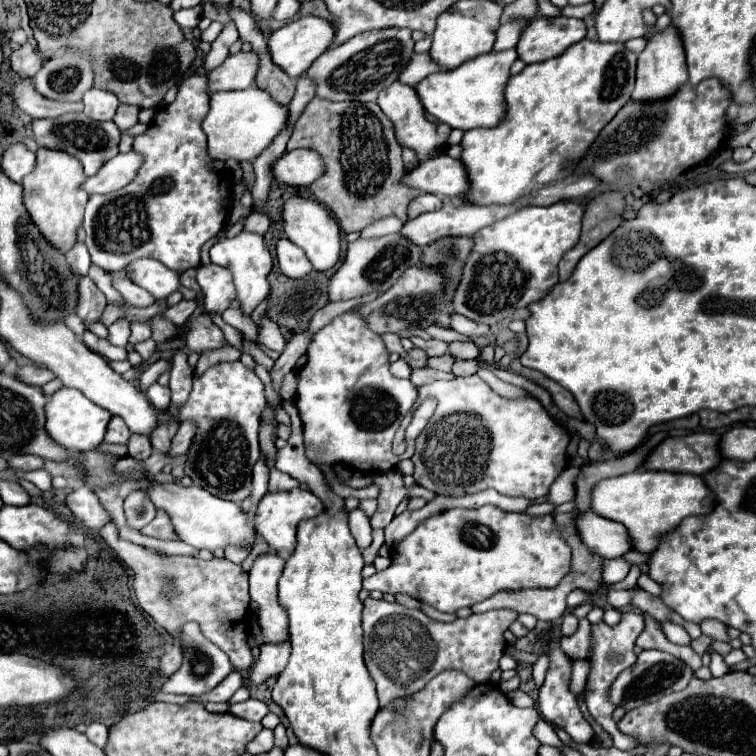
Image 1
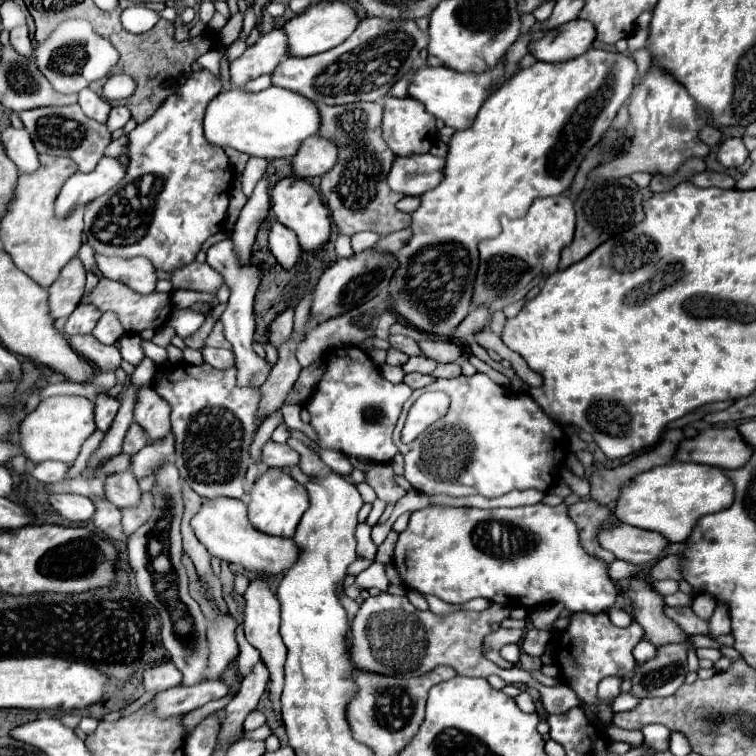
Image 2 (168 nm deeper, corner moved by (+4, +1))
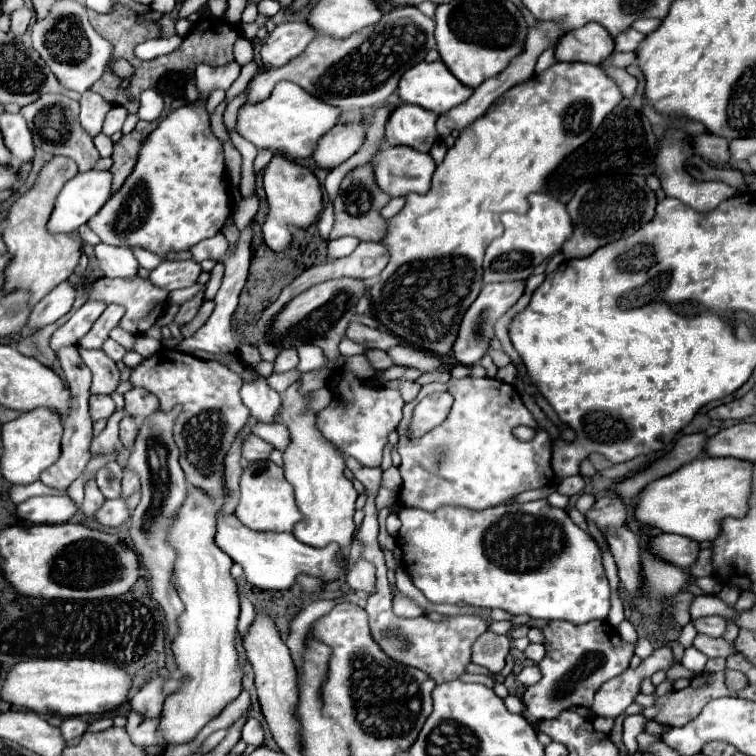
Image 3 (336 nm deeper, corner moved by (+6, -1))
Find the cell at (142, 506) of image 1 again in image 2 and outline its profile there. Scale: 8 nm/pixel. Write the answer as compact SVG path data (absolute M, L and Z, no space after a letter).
M130 471L122 473L112 473L104 479L104 491L110 503L116 507L132 507L140 501L140 489L138 481Z

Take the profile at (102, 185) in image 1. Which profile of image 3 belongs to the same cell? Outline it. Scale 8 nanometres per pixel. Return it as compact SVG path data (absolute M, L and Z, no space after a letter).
M86 171L72 177L60 191L56 207L48 221L52 233L72 233L84 225L94 213L100 211L106 199L112 195L110 171Z

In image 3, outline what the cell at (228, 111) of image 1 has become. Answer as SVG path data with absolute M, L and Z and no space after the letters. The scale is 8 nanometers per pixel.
M280 81L266 101L258 101L258 105L242 105L238 109L234 131L258 149L270 149L288 159L306 159L314 153L318 139L338 123L338 115L340 109L310 97L310 93L294 83Z

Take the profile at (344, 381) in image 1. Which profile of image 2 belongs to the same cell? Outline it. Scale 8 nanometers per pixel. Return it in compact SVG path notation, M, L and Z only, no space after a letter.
M340 347L330 351L328 371L306 405L312 415L310 425L318 433L318 445L324 449L344 451L346 455L356 455L358 459L390 463L396 455L392 431L402 405L410 395L412 389L408 385L394 385L386 381L360 347Z

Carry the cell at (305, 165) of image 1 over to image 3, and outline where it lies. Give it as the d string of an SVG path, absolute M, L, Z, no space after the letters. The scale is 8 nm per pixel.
M360 123L360 125L334 125L334 129L330 129L320 141L318 141L318 147L312 155L316 167L320 169L326 169L326 171L332 171L334 167L342 165L348 157L352 157L362 141L364 141L364 129L366 125Z

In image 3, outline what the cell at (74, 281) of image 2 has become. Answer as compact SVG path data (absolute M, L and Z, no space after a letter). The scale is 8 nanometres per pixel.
M62 281L38 305L32 307L28 327L46 327L48 323L54 323L72 309L74 299L76 299L76 283Z

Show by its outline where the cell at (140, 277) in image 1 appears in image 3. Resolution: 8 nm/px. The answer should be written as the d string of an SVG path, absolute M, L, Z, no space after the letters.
M98 243L94 247L98 267L104 271L106 277L122 277L130 279L138 275L138 261L128 247L110 247L104 243Z

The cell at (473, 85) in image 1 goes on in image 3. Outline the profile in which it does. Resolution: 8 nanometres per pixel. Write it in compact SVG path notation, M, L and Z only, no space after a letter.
M442 61L418 63L400 77L398 97L404 103L420 105L436 115L448 113L470 97L472 89L462 85Z

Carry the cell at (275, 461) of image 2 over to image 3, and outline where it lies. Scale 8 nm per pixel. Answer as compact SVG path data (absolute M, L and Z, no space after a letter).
M248 435L246 441L244 441L244 449L242 449L242 455L246 461L254 463L254 461L262 461L262 459L268 459L270 453L272 453L272 445L266 443L264 439L256 437L256 435Z

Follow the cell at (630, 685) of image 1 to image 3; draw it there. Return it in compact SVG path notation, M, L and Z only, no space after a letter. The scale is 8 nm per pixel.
M696 635L694 647L696 647L696 649L702 647L702 653L704 653L706 657L728 657L728 655L736 653L734 645L728 643L728 641L724 641L722 637L720 637L720 639L712 639L712 637L708 637L708 635Z

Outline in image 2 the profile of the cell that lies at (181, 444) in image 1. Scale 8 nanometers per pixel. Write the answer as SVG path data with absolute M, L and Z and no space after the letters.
M168 435L164 443L160 443L160 447L146 445L142 451L134 453L130 457L130 471L136 475L136 479L152 475L160 465L160 459L168 459L172 453L174 453L174 439Z

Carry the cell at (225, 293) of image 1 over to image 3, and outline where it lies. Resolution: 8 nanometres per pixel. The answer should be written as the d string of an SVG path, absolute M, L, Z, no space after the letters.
M162 261L154 271L150 271L150 281L166 291L192 287L198 283L202 267L196 261Z

